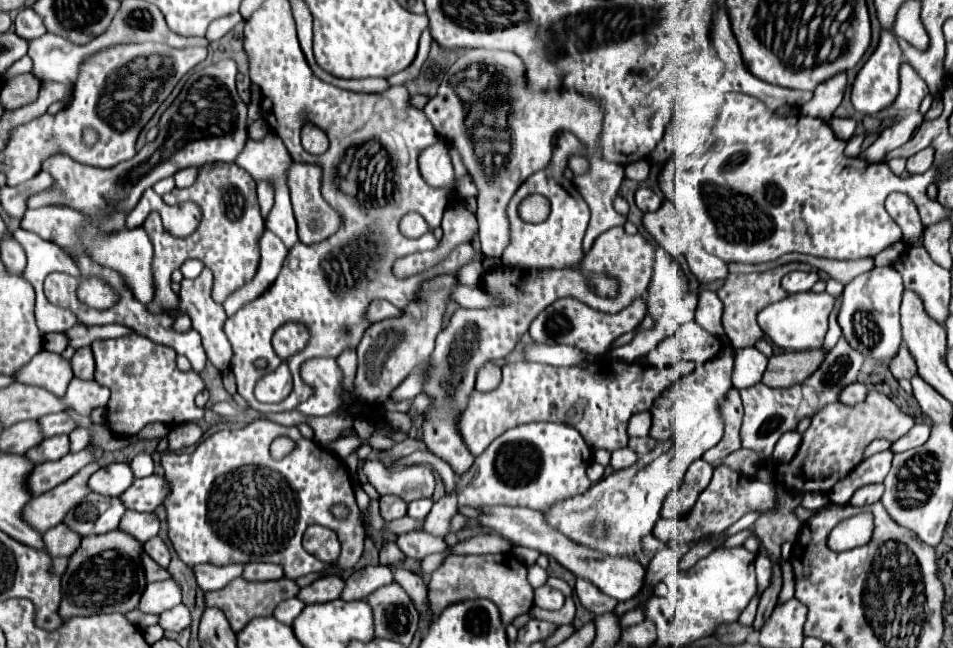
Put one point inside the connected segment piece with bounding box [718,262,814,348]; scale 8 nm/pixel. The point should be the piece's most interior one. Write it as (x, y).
(743, 295)

